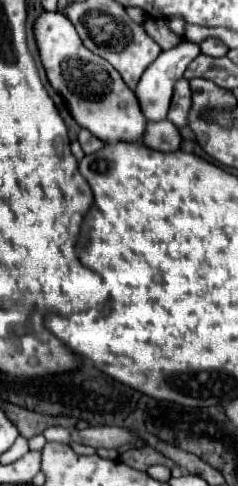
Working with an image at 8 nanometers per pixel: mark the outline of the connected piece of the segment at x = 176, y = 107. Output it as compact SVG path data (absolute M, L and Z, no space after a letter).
M182 79L182 81L178 81L178 85L174 85L174 97L172 97L168 121L174 123L176 127L186 127L190 107L192 107L192 93L190 93L188 81Z

